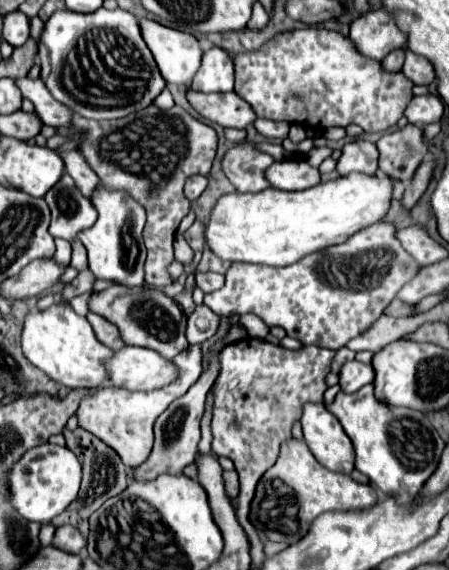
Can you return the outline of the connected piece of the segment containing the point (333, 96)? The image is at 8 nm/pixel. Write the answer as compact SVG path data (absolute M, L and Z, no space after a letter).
M307 27L285 31L275 35L257 51L235 55L235 93L251 105L257 117L297 123L317 131L333 125L347 127L351 123L359 125L365 133L387 131L403 117L405 107L413 99L411 89L413 83L403 73L385 71L379 61L363 57L349 37L343 37L341 33L329 29Z

